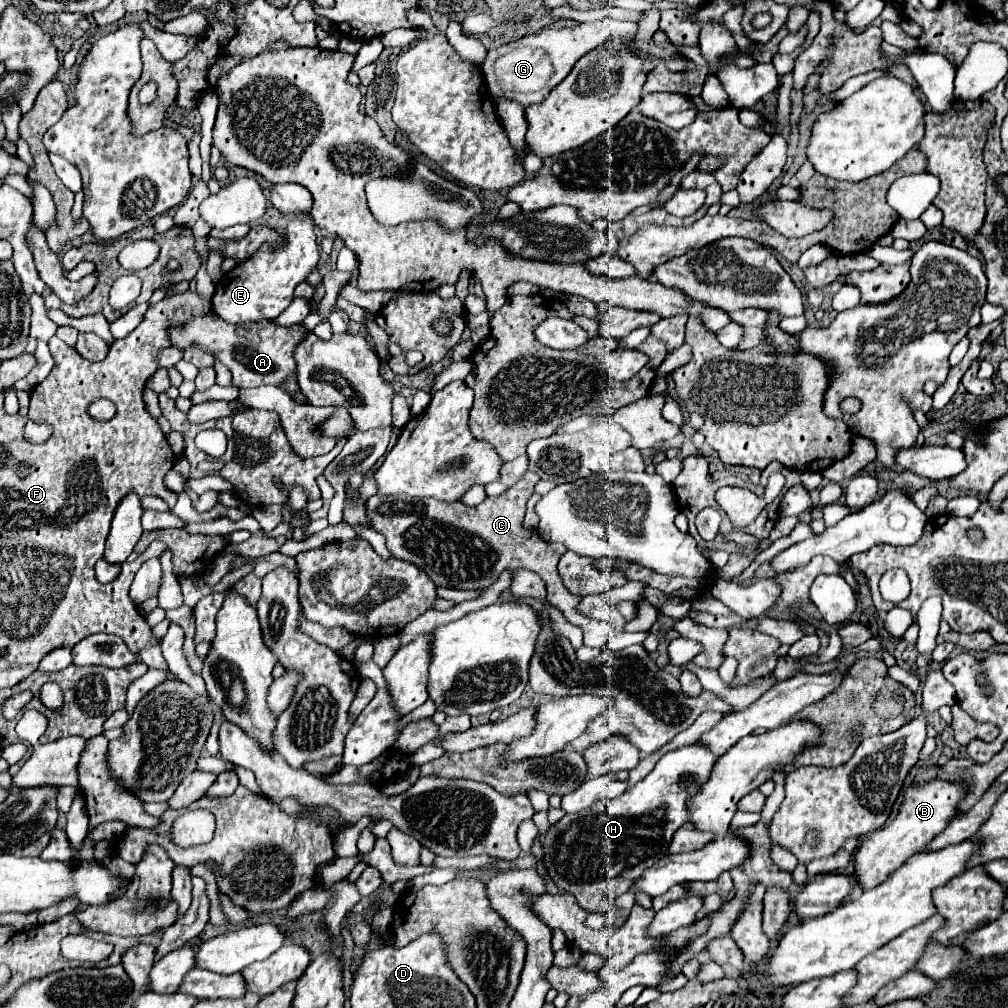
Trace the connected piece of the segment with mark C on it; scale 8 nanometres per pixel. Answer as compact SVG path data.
M527 471L517 485L513 485L511 489L501 493L499 497L487 497L477 507L467 507L459 501L457 503L445 503L445 501L435 501L435 499L413 499L407 495L395 495L395 497L377 497L375 495L375 497L367 499L367 503L365 503L367 519L369 519L371 527L385 537L387 549L395 559L403 559L403 561L417 565L419 569L423 569L431 577L431 581L437 587L485 589L499 579L501 571L523 567L523 569L535 571L545 581L547 593L549 593L549 599L547 599L549 603L553 603L559 609L563 609L563 605L569 605L575 609L577 603L581 601L581 597L567 593L567 589L561 581L561 575L557 571L557 563L559 563L561 555L567 551L565 545L545 543L535 529L523 527L525 503L533 495L533 487L537 481L539 481L539 477L533 471Z

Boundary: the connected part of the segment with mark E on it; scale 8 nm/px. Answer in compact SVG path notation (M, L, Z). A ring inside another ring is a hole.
M309 213L293 217L287 225L285 235L281 235L281 241L283 247L275 251L269 245L261 245L251 259L231 269L229 277L223 277L215 285L215 295L211 299L215 315L219 315L227 323L253 323L275 319L291 305L291 301L295 299L295 287L301 281L307 281L309 273L319 263L319 245L313 233L313 217Z

